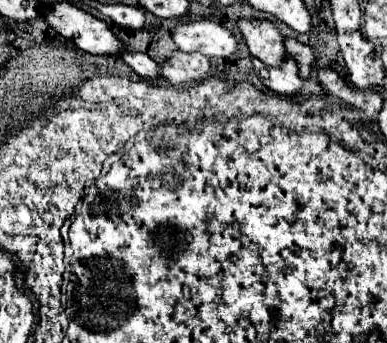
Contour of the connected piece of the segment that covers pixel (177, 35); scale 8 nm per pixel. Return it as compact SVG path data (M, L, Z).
M212 20L176 24L170 28L170 36L182 52L200 52L208 58L228 58L238 48L234 34Z

